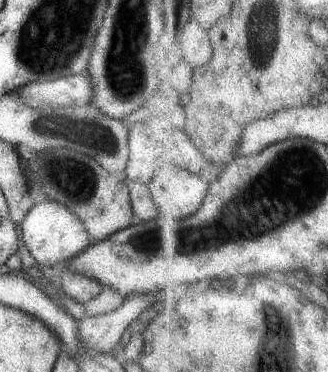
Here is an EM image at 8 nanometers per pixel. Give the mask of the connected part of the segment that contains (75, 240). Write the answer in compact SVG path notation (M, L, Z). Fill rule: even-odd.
M48 198L41 203L32 204L17 228L21 229L21 242L39 267L49 266L58 269L90 244L83 223L66 206Z

